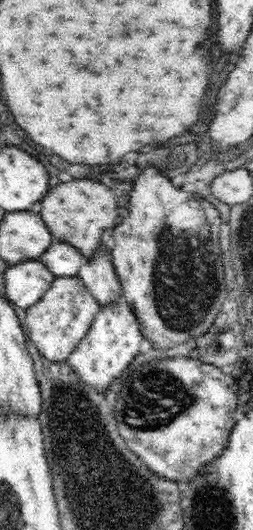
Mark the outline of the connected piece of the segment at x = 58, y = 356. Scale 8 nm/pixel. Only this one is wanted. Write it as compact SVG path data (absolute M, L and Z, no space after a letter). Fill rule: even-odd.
M56 276L46 294L25 310L30 340L40 355L52 362L66 362L86 336L101 306L78 276Z

